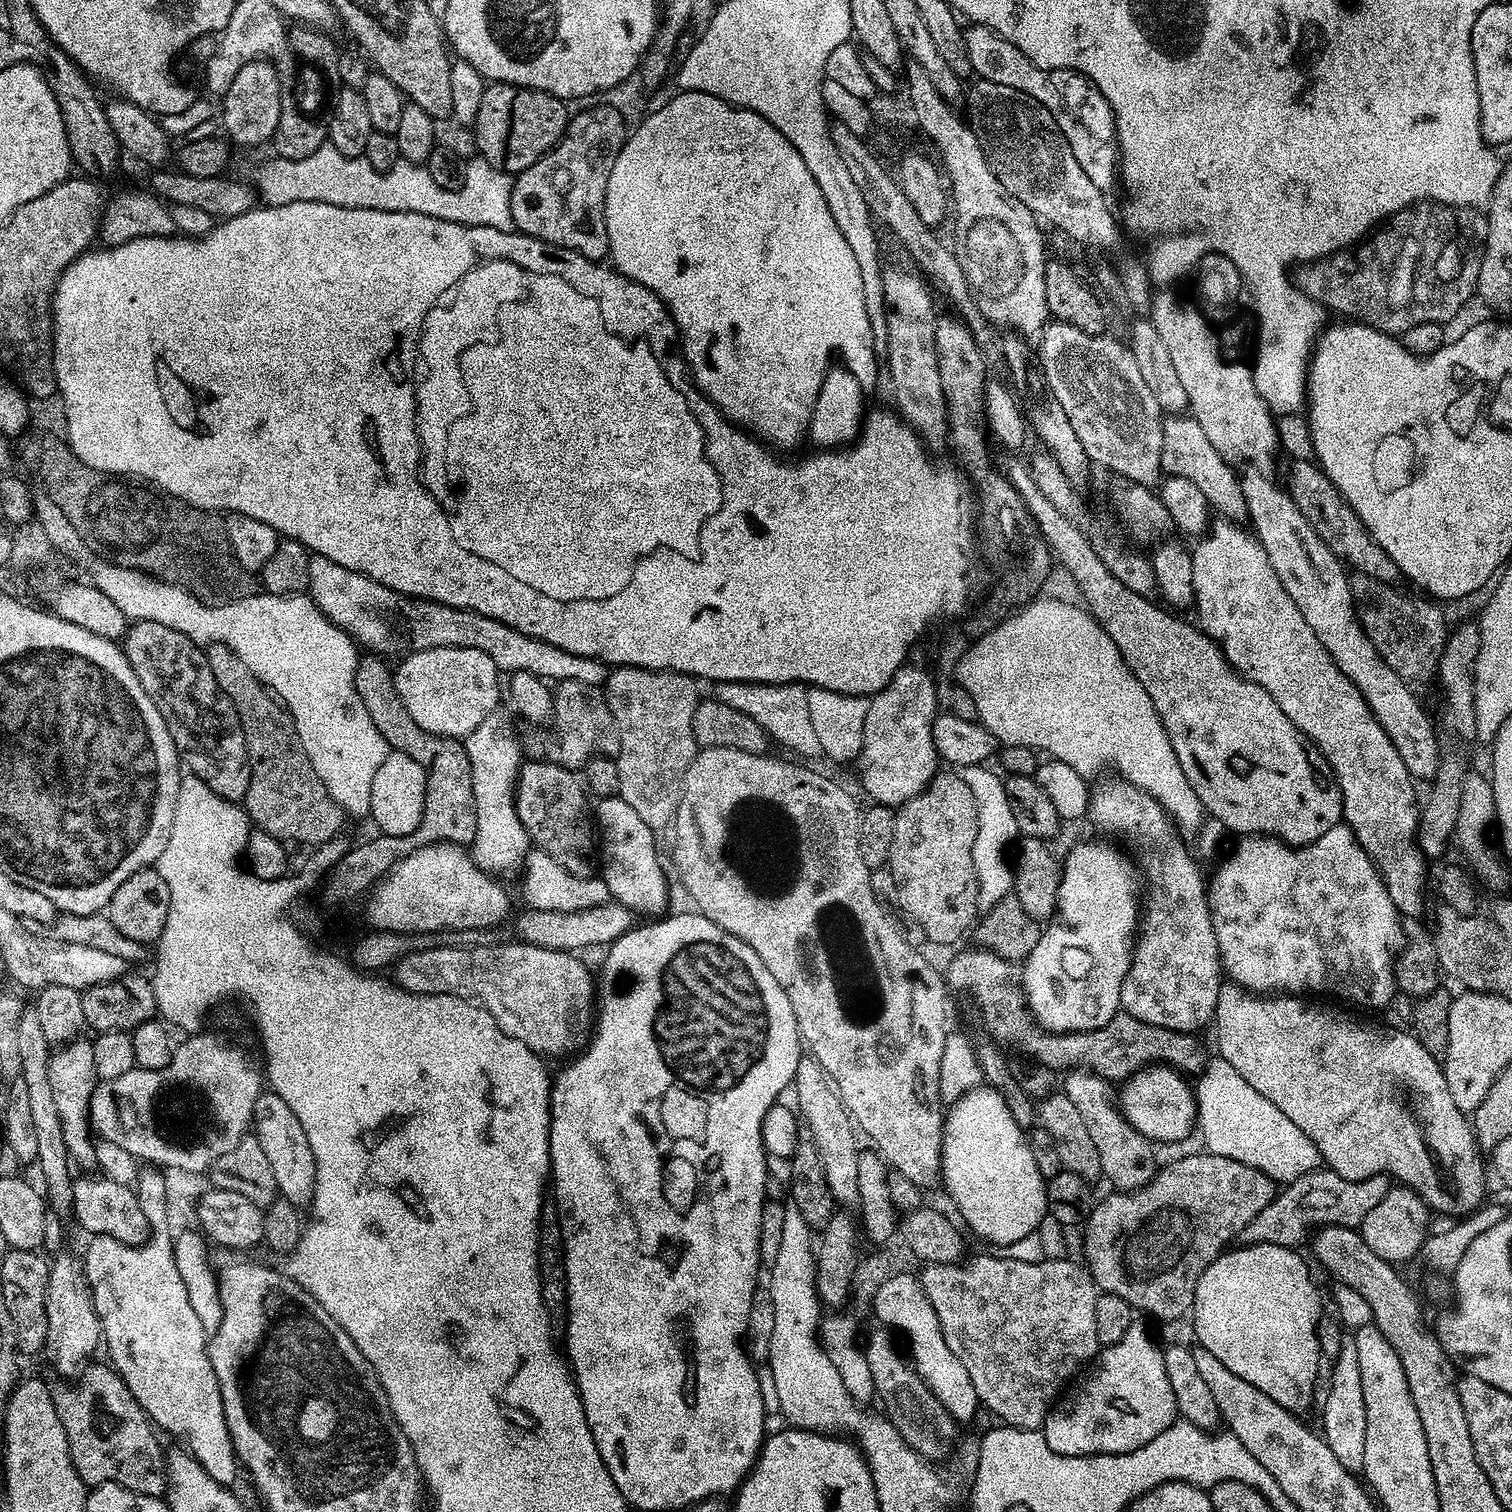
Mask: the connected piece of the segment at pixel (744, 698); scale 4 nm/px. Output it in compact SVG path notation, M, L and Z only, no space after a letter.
M716 684L714 690L715 699L726 702L734 710L741 714L747 714L754 718L758 726L773 741L776 740L784 748L797 752L800 756L821 755L818 746L818 737L814 726L810 722L810 709L806 700L808 688L803 684Z

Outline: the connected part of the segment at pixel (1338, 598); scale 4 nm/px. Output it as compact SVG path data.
M1259 467L1245 468L1248 469L1239 479L1242 498L1246 498L1250 528L1266 550L1266 558L1270 558L1270 566L1274 566L1278 582L1282 582L1286 594L1294 598L1294 606L1302 610L1302 618L1311 622L1319 633L1318 639L1332 655L1332 661L1364 695L1374 718L1378 718L1382 730L1386 730L1390 742L1394 742L1394 750L1402 754L1408 773L1417 781L1431 781L1440 768L1442 751L1437 725L1412 693L1413 685L1381 658L1379 650L1372 645L1371 635L1356 619L1356 602L1352 598L1352 585L1345 565L1339 556L1333 554L1330 546L1318 538L1314 526L1302 518L1302 510L1294 506L1281 485L1279 488L1266 473L1259 472L1256 469Z

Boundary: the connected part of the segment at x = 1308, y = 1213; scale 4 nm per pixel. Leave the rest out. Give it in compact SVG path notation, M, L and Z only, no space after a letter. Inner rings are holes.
M1331 1170L1307 1172L1302 1178L1291 1181L1288 1188L1262 1210L1244 1228L1245 1241L1253 1244L1277 1244L1283 1248L1299 1249L1300 1243L1309 1239L1313 1230L1326 1224L1359 1229L1360 1223L1386 1198L1390 1180L1387 1175L1371 1176L1365 1180L1347 1180ZM1309 1231L1309 1232L1308 1232Z

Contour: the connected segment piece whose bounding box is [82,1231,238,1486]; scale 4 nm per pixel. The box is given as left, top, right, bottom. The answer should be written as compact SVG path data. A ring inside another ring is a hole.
M156 1231L143 1244L123 1244L109 1236L91 1237L82 1255L84 1276L88 1279L88 1288L92 1291L92 1301L100 1318L102 1344L105 1349L108 1347L107 1359L122 1382L126 1382L132 1397L161 1433L169 1432L185 1440L187 1451L200 1463L202 1470L214 1478L214 1482L232 1486L235 1485L236 1468L238 1472L236 1451L226 1426L218 1378L210 1366L206 1333L202 1322L198 1322L198 1314L194 1314L190 1307L186 1282L182 1282L182 1274L178 1274L174 1262L172 1241L171 1235L163 1236Z

